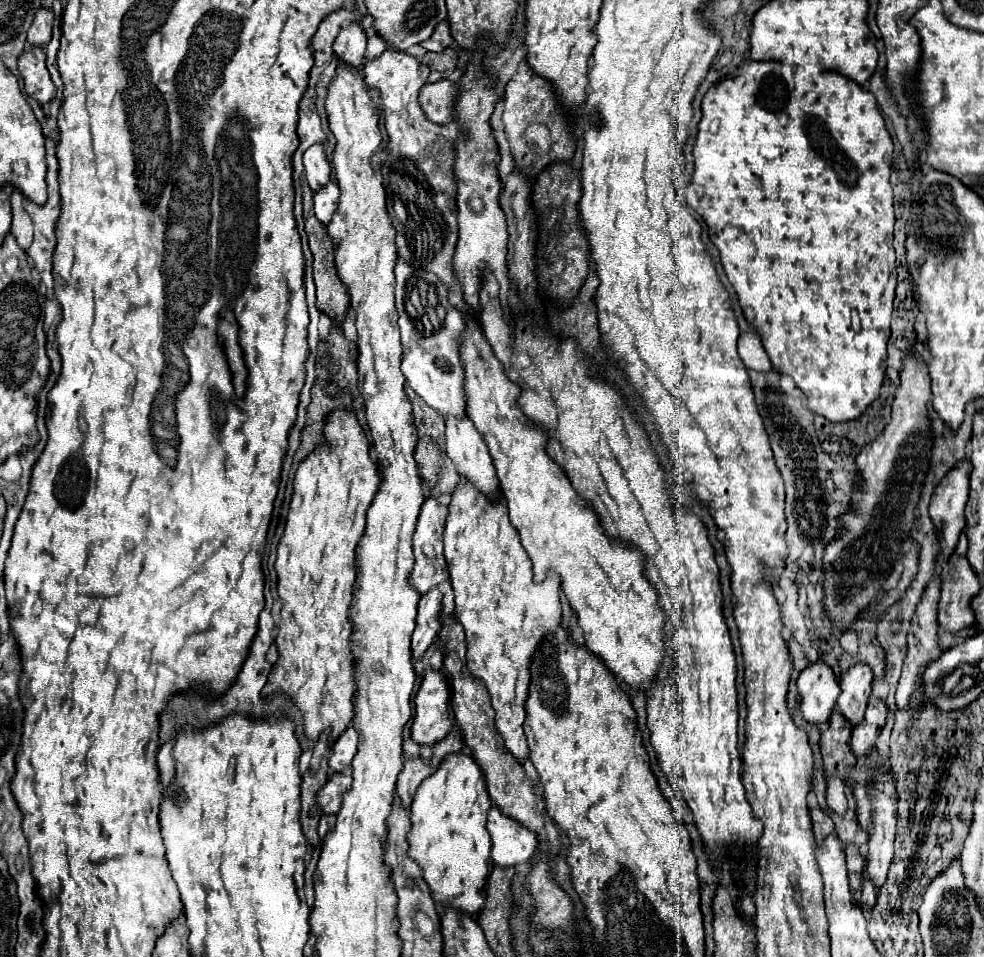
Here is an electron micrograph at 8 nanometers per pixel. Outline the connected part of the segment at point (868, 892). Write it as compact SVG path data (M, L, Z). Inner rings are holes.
M863 870L863 888L861 888L861 898L859 898L859 906L873 906L875 904L875 884L871 878L867 878L867 872Z

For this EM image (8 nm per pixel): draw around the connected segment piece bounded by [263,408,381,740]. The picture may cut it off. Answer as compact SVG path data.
M337 408L335 412L331 412L331 416L327 416L327 424L323 426L323 444L317 444L315 450L311 454L307 454L301 462L299 462L299 468L295 472L295 480L293 480L293 500L291 500L291 510L289 510L289 516L287 516L287 524L285 524L285 532L279 540L279 546L277 546L277 562L275 562L275 572L277 572L277 578L279 578L279 598L283 602L283 608L281 608L281 618L279 618L279 624L277 624L277 636L275 636L275 642L277 642L277 648L279 648L279 660L273 664L273 670L269 674L269 684L263 688L263 696L267 694L273 694L277 690L283 690L287 692L295 704L299 706L299 710L303 712L305 716L305 734L307 738L313 738L317 740L319 734L325 730L325 728L333 728L333 734L331 738L335 740L345 728L347 724L351 722L353 718L353 694L355 694L355 658L351 656L353 654L353 622L349 620L349 606L353 602L353 584L355 584L355 578L357 578L357 572L355 572L355 548L357 548L357 542L361 540L361 536L365 534L365 516L367 516L367 508L377 492L377 488L381 486L381 470L379 466L373 462L373 458L369 456L369 440L355 416L355 412L347 410L347 408Z

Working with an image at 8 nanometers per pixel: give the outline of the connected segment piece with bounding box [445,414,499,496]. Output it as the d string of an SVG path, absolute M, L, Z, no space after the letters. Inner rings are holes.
M467 414L463 418L445 416L445 424L447 424L445 452L455 462L457 472L469 478L479 490L483 490L483 494L487 496L497 494L495 488L499 488L499 480L495 474L491 454L471 418Z

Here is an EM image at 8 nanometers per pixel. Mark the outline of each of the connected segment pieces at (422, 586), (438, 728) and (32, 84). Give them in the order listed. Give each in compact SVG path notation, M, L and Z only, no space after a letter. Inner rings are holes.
M427 498L421 506L421 514L417 520L417 530L413 536L413 552L415 552L415 566L409 576L409 582L419 594L425 594L427 590L439 586L439 582L449 578L447 570L447 560L443 556L443 528L445 528L445 518L449 510L447 506L441 506L435 498Z
M427 668L415 696L415 720L411 726L411 738L417 744L433 746L451 732L455 716L449 700L451 688L447 678L441 672Z
M27 48L19 58L19 72L25 82L25 92L39 104L49 104L55 98L55 84L45 66L43 48Z

